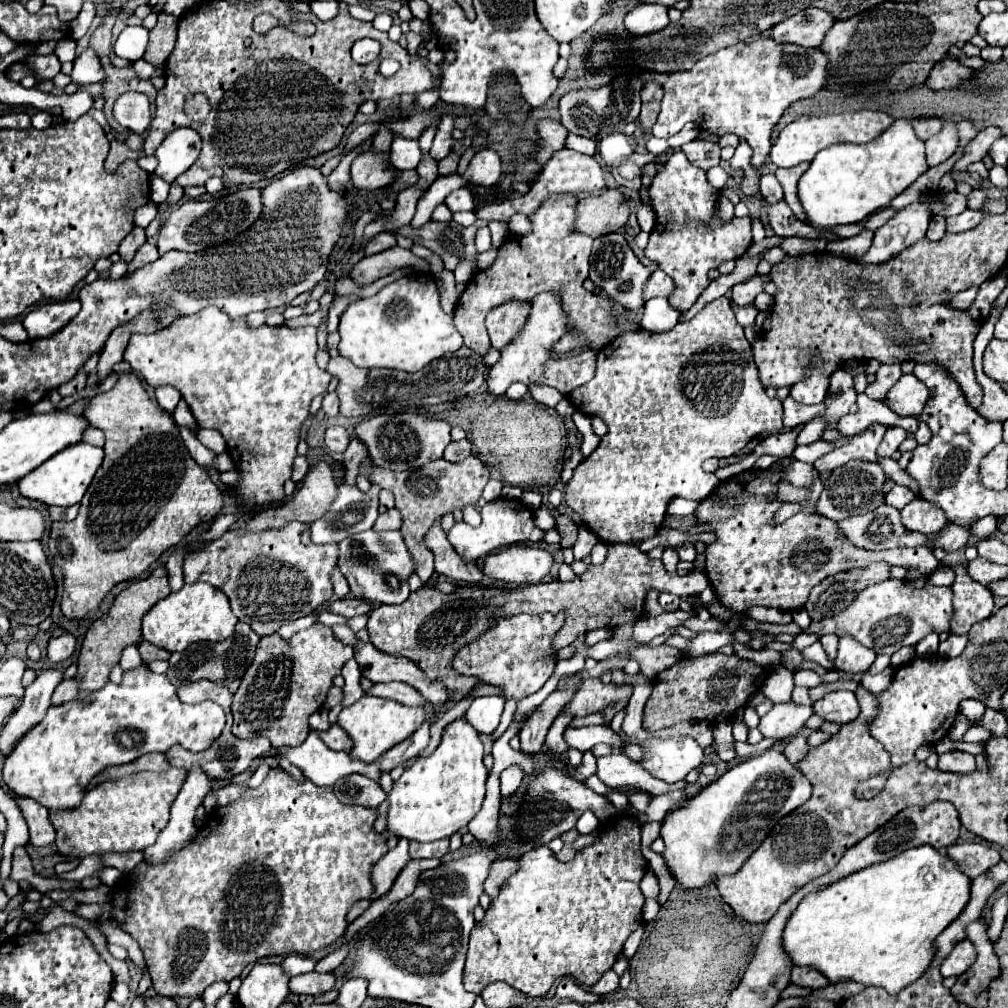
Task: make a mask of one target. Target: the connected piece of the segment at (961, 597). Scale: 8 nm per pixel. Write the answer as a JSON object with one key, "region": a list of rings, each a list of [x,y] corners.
{"region":[[[963,566],[955,568],[957,578],[953,582],[953,634],[967,634],[975,622],[981,622],[993,612],[993,594],[987,586],[971,580]]]}

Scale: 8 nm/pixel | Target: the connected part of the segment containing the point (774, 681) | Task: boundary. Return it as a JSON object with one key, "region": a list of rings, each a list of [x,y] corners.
{"region":[[[779,666],[779,668],[775,668],[775,670],[771,670],[771,672],[767,674],[761,692],[763,692],[765,698],[771,700],[773,704],[787,704],[787,702],[791,700],[794,686],[793,672],[787,670],[785,666]]]}

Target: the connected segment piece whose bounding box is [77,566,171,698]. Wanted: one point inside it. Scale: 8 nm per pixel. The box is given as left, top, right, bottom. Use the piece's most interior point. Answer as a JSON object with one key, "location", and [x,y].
{"location":[121,626]}

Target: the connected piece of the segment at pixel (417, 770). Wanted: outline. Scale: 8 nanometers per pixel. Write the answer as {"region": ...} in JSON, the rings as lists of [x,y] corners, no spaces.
{"region":[[[467,720],[451,722],[449,726],[445,726],[437,750],[427,758],[417,758],[409,768],[405,768],[401,778],[387,794],[387,832],[397,838],[407,838],[415,842],[433,842],[455,834],[461,826],[467,826],[469,820],[479,812],[481,802],[485,798],[485,780],[487,770],[483,766],[483,744],[479,740],[479,732]]]}

